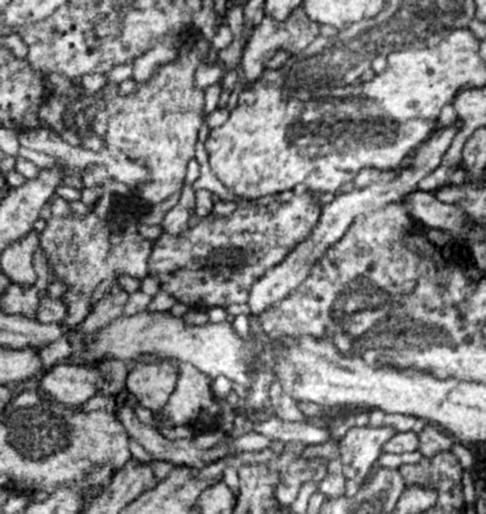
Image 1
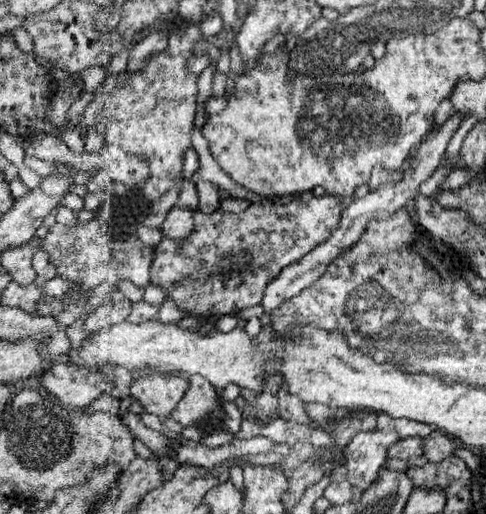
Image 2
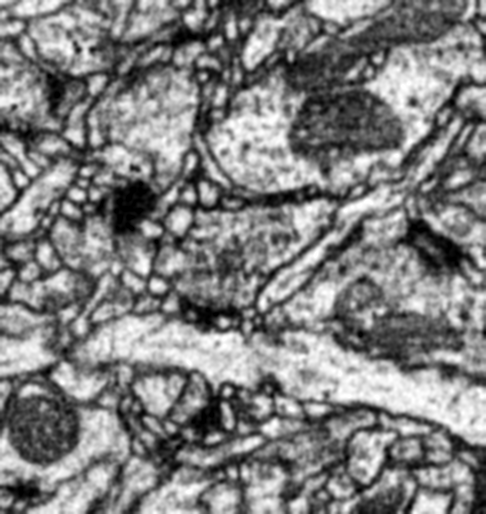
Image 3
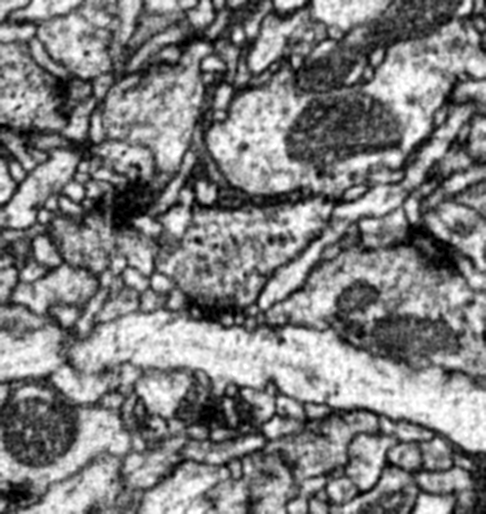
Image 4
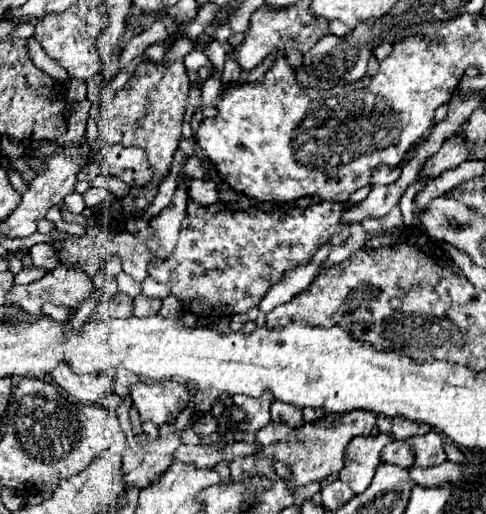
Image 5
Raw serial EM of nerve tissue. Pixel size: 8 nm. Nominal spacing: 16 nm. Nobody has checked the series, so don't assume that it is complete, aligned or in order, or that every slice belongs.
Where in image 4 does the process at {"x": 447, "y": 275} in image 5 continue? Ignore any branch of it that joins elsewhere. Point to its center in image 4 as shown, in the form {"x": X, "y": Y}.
{"x": 384, "y": 295}

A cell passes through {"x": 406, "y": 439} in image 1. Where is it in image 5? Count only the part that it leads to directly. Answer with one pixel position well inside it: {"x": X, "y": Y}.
{"x": 400, "y": 452}

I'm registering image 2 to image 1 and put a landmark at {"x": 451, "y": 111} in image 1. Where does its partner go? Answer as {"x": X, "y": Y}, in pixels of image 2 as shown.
{"x": 449, "y": 106}

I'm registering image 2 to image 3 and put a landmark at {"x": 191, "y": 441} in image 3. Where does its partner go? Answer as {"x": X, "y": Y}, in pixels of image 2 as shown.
{"x": 196, "y": 440}

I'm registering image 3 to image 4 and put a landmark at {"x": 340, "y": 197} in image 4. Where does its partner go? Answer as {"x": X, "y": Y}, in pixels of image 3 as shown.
{"x": 345, "y": 195}

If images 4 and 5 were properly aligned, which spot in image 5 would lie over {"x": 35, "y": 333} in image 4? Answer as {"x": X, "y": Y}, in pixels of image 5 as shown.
{"x": 29, "y": 328}

